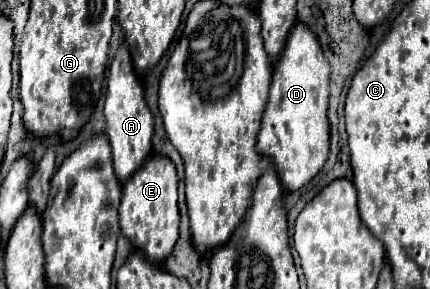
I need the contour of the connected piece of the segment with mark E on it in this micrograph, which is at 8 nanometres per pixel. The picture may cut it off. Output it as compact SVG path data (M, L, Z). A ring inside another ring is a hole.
M152 155L144 165L124 183L120 201L120 231L136 247L144 251L144 257L152 265L160 265L174 249L178 239L178 203L176 203L176 167L168 157Z

